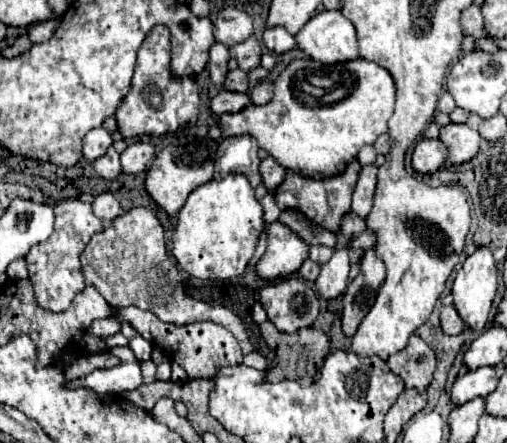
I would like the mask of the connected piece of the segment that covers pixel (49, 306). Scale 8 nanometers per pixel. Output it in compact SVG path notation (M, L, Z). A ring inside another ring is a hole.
M61 200L53 206L53 210L55 210L53 234L45 242L35 244L25 256L25 262L39 306L45 310L61 312L67 310L71 300L85 288L85 278L81 274L81 264L79 264L81 250L87 246L89 238L95 232L101 232L105 226L93 214L91 204L85 204L81 200Z

